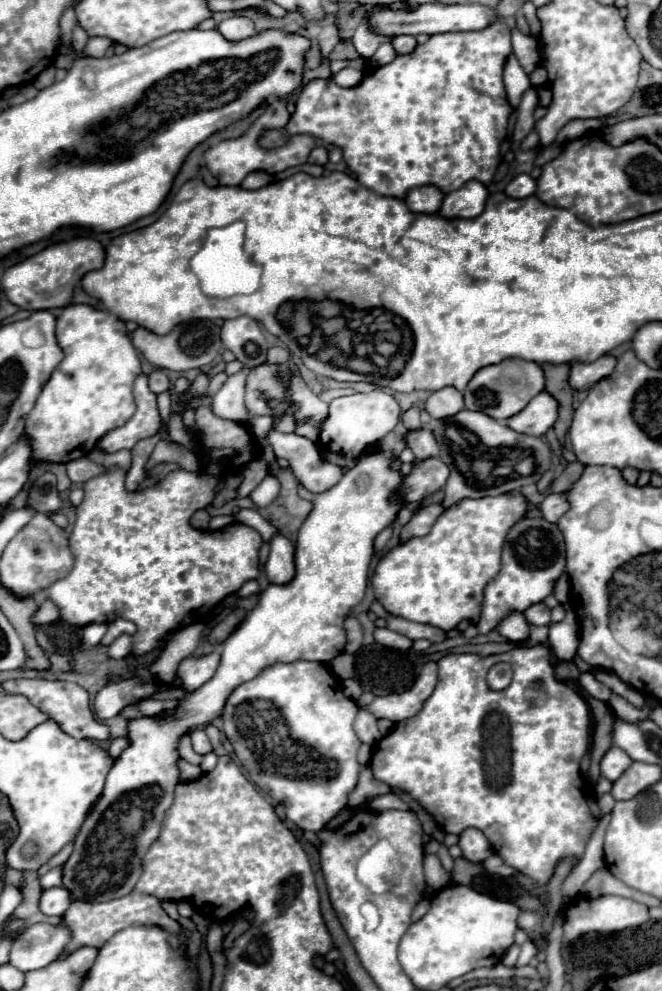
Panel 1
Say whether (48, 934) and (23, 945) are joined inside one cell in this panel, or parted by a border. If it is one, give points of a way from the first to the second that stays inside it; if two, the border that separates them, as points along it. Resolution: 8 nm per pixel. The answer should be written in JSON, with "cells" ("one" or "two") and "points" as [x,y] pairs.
{"cells":"one","points":[[35,933]]}

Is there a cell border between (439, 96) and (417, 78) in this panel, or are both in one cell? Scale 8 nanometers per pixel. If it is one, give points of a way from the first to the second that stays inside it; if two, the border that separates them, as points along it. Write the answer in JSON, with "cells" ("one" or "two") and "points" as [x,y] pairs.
{"cells":"one","points":[[432,96],[415,89]]}

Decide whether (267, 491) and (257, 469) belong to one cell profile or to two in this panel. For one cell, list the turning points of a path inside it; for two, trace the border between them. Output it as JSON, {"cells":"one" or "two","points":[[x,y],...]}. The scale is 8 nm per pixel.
{"cells":"two","points":[[250,497],[250,494],[259,487],[265,480],[265,477],[271,472]]}

